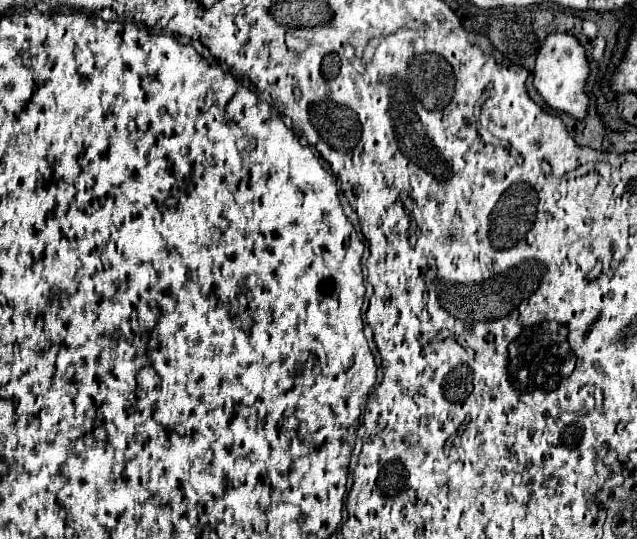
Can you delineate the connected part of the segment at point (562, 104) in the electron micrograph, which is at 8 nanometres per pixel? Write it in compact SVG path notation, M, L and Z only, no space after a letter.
M569 33L547 35L545 43L541 45L537 53L535 75L533 75L533 85L537 87L545 103L551 105L555 111L563 111L577 119L583 119L587 113L587 105L589 105L589 97L583 93L587 77L589 77L589 63L585 57L585 49L577 41L577 37Z

